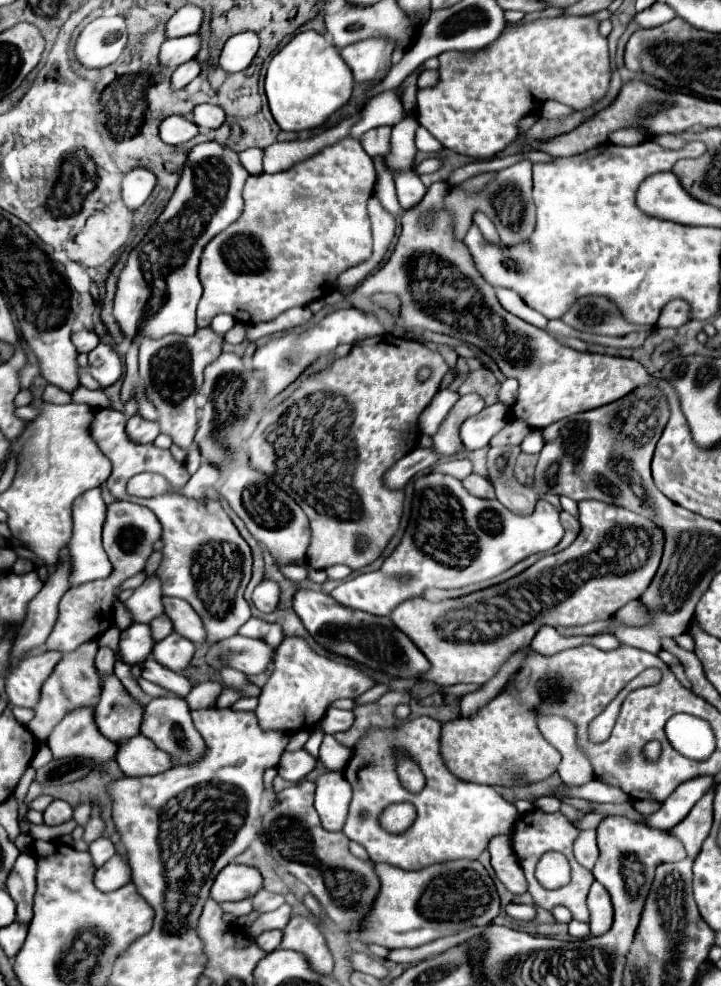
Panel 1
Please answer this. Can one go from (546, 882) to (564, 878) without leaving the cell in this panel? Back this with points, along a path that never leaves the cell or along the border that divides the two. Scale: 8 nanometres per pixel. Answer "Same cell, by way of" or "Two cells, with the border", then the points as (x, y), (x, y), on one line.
Same cell, by way of (555, 876)

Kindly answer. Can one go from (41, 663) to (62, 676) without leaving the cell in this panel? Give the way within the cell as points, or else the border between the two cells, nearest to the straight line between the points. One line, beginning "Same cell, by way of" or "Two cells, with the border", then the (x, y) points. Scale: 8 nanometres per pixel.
Two cells, with the border (35, 709), (40, 703), (39, 697), (41, 696), (42, 686), (55, 670), (56, 664), (62, 659), (63, 653)

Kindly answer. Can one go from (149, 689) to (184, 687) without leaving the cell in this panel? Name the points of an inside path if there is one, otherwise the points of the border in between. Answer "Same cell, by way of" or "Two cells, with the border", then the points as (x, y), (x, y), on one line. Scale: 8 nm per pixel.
Two cells, with the border (141, 677), (149, 683), (157, 684), (170, 692), (179, 694), (179, 696)

